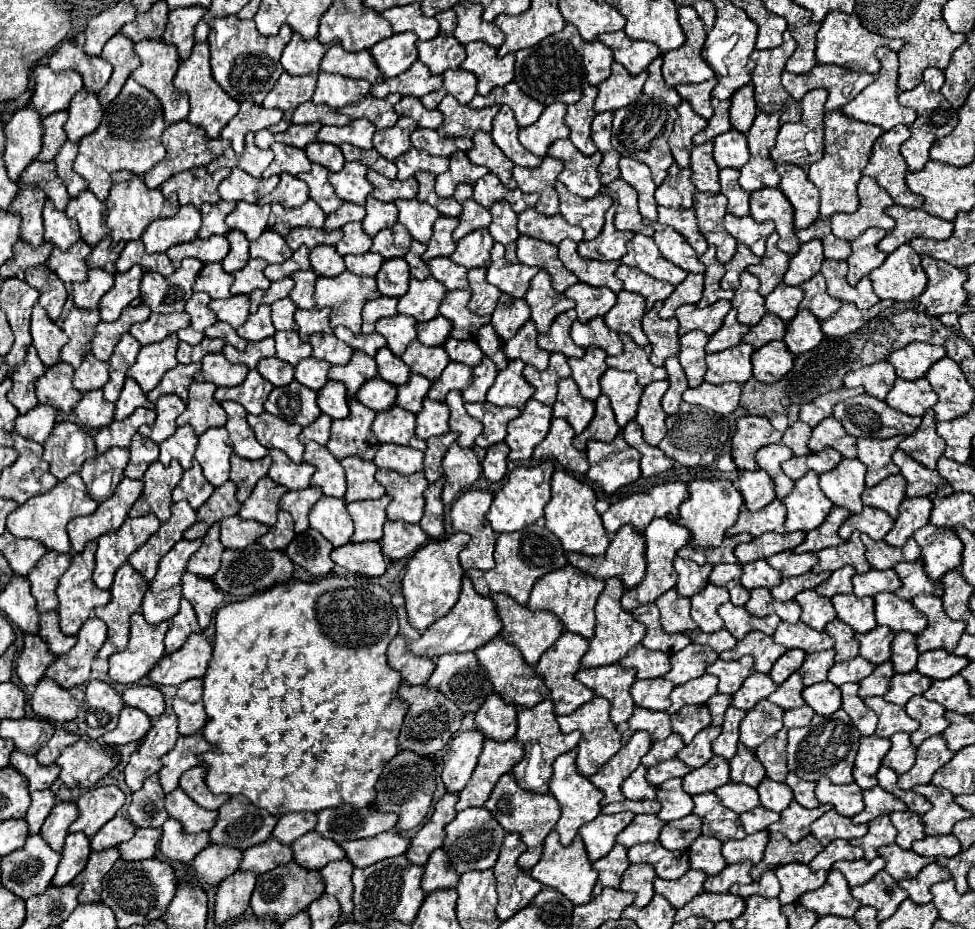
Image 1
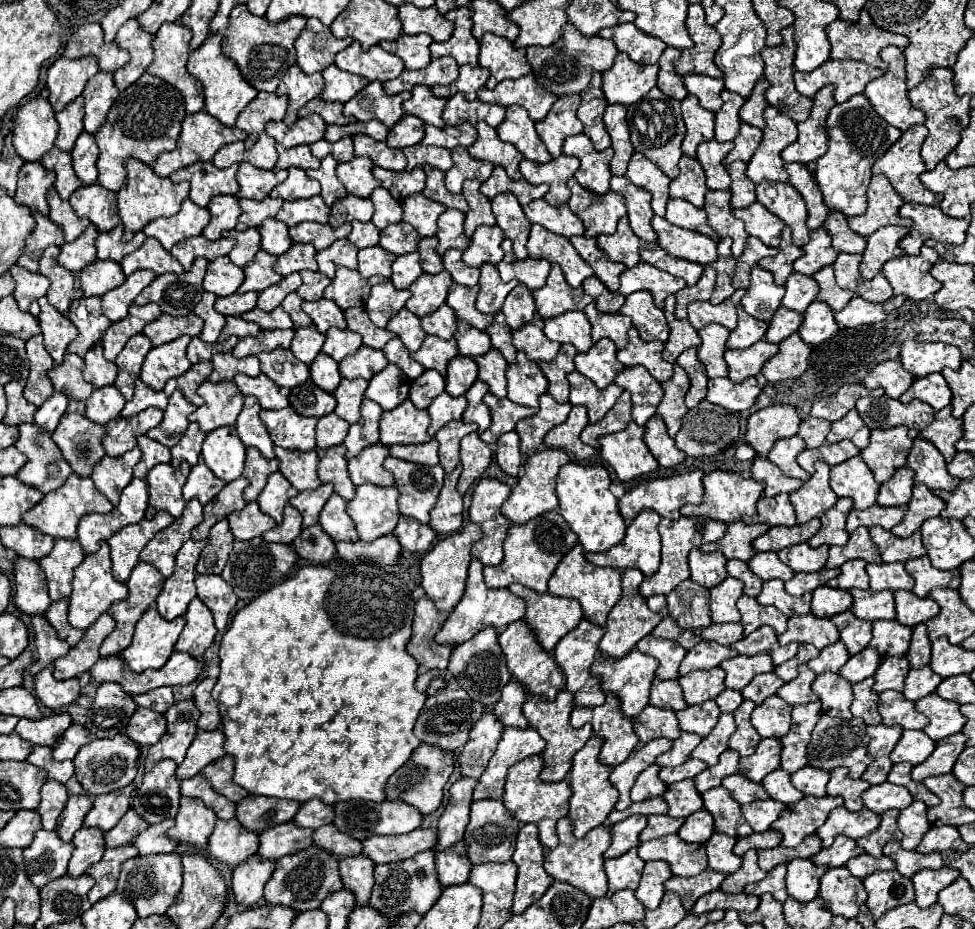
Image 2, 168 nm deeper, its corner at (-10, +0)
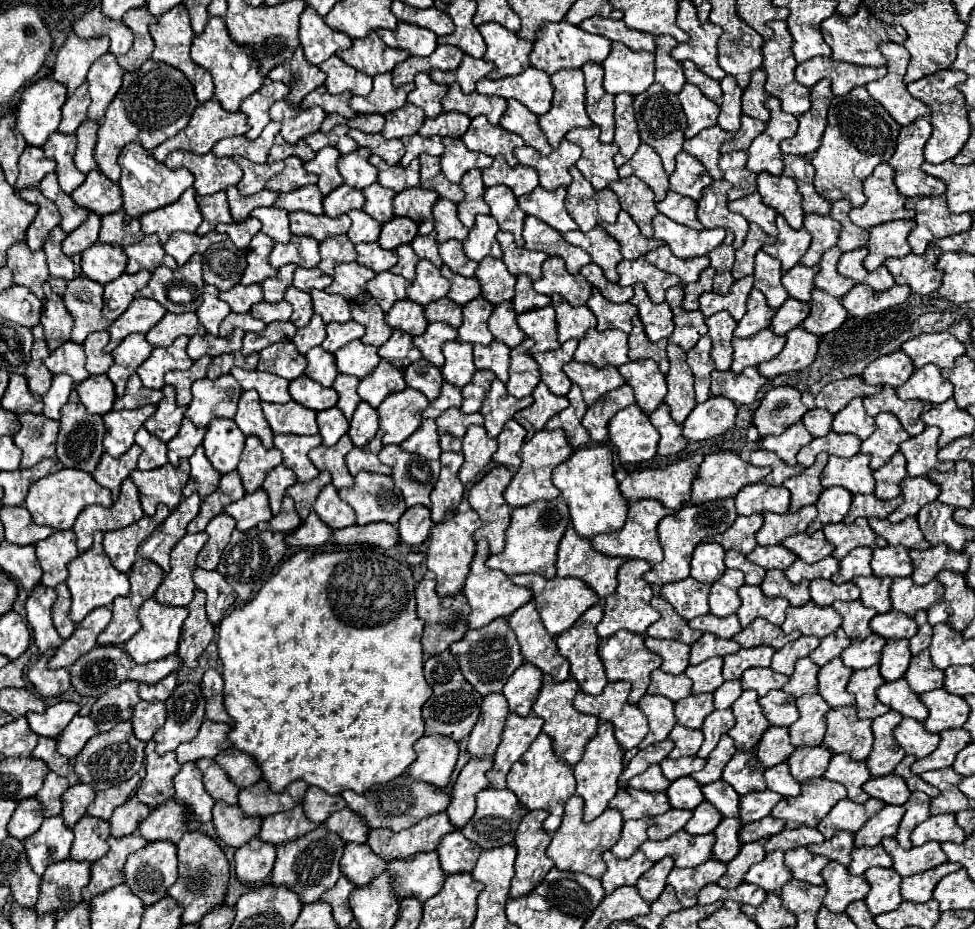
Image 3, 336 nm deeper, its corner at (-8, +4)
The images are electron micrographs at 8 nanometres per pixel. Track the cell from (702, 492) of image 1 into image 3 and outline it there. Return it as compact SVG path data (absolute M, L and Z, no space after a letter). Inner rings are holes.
M736 452L708 454L700 464L698 478L692 484L690 504L736 496L742 486L762 482L766 476L768 468L756 468L750 462L744 462Z

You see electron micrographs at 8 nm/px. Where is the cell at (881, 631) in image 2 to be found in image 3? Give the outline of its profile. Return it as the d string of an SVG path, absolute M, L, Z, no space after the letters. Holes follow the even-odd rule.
M890 610L886 614L876 614L870 622L870 628L874 634L892 640L892 638L912 638L918 630L912 616L900 614L896 610Z

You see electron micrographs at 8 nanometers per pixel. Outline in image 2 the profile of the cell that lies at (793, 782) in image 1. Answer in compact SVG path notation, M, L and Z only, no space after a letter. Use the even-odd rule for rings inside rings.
M804 766L798 772L792 774L792 784L802 792L802 794L810 794L816 798L824 798L826 796L826 784L828 784L830 774L822 772L818 768L812 766Z

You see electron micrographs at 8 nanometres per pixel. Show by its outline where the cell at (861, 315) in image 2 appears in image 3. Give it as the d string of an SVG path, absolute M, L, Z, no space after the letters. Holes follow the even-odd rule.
M854 284L854 288L842 298L842 304L848 310L848 314L864 318L868 314L886 310L886 306L890 306L892 302L904 302L908 294L910 294L910 288L906 284L904 286L896 284L884 292L872 290L868 284Z

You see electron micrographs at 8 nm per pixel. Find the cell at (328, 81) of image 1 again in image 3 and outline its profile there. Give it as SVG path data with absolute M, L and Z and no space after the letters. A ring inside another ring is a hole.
M336 54L330 56L328 60L324 60L320 64L320 68L326 72L326 90L330 94L340 94L344 90L350 90L352 94L358 96L366 96L372 90L372 76L354 70L352 66L344 64L342 58L338 58Z

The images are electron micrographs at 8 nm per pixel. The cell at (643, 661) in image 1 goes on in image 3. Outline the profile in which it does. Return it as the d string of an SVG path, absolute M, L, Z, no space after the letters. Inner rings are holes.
M646 636L646 648L660 654L662 656L662 670L668 674L682 674L690 662L688 662L688 654L690 654L690 646L682 644L678 640L656 640Z

